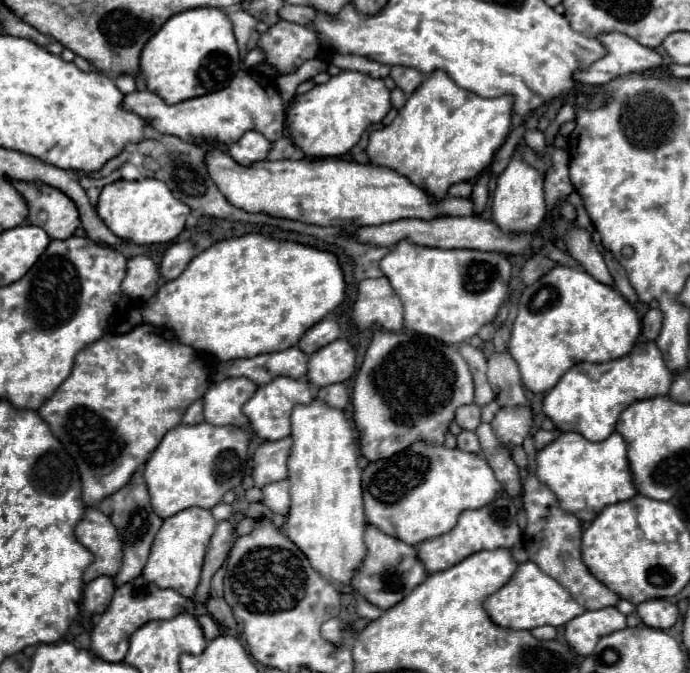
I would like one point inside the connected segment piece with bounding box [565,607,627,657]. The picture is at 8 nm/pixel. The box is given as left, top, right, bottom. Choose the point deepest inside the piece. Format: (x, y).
(582, 633)

